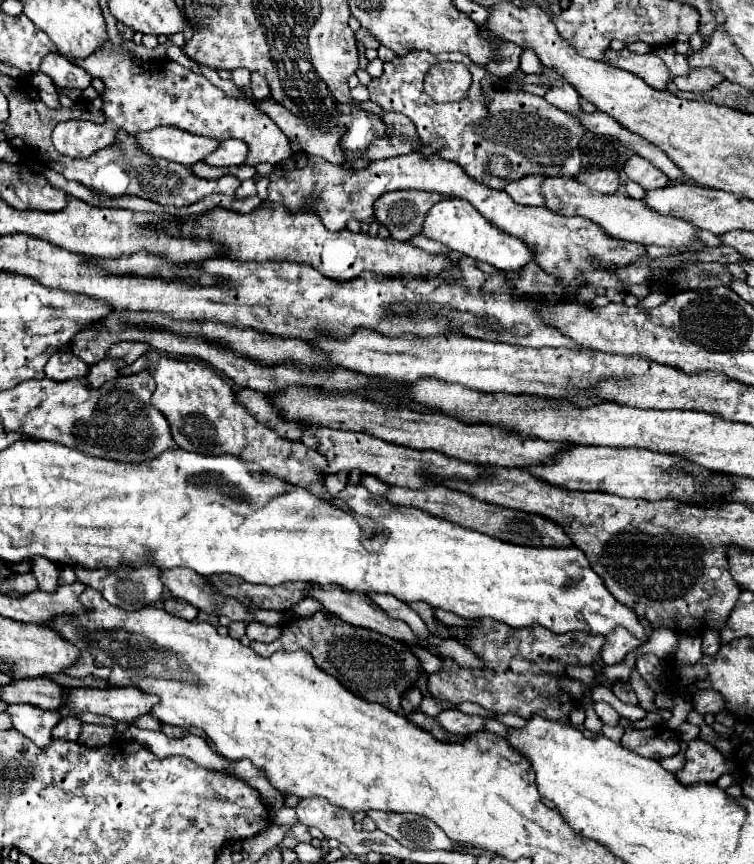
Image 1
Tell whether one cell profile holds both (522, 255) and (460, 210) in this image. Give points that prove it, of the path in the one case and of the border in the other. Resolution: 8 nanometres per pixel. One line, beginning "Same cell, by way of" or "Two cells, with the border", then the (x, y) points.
Same cell, by way of (504, 253), (490, 238), (472, 221)

